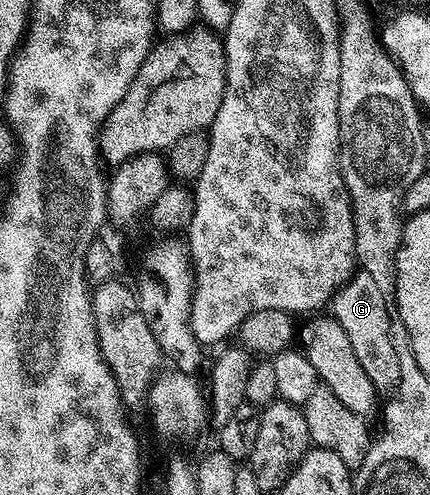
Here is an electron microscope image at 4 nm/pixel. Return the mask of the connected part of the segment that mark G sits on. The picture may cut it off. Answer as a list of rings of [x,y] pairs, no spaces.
[[[356,271],[335,290],[329,302],[330,316],[341,323],[345,335],[349,335],[349,343],[361,362],[365,375],[369,375],[369,383],[380,394],[390,394],[401,379],[401,362],[397,359],[397,350],[393,348],[393,335],[389,331],[393,313],[389,308],[389,299],[381,295],[374,280],[367,273]]]

